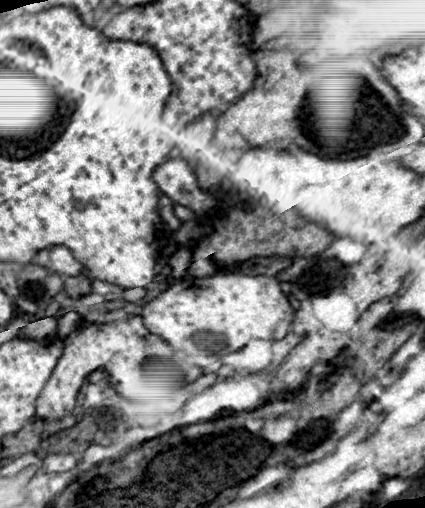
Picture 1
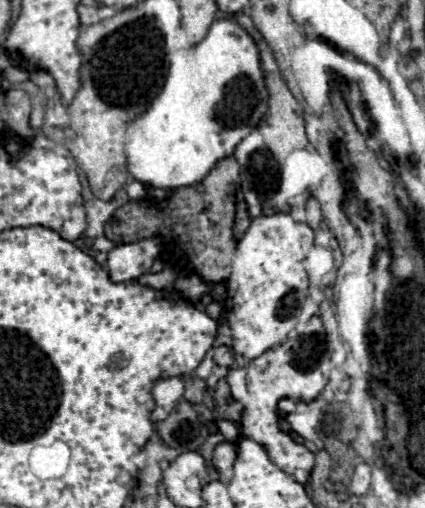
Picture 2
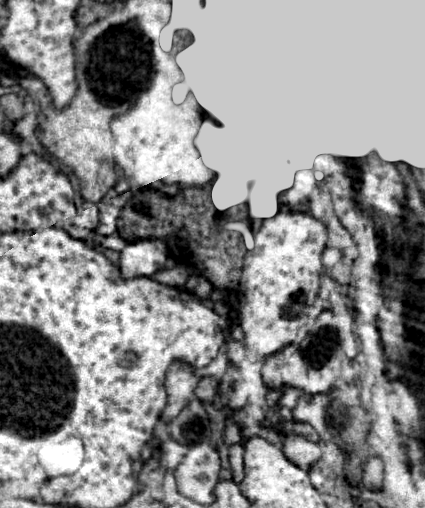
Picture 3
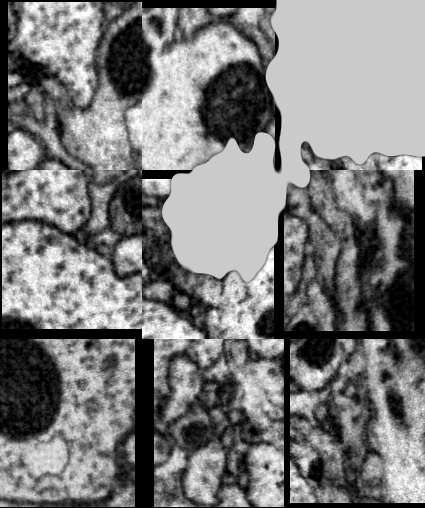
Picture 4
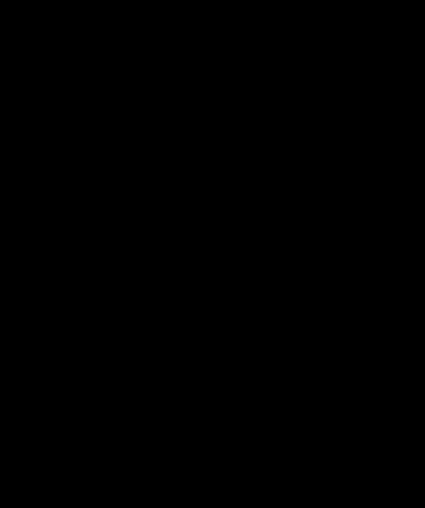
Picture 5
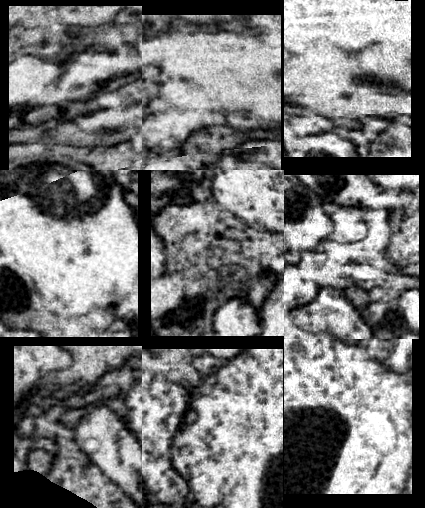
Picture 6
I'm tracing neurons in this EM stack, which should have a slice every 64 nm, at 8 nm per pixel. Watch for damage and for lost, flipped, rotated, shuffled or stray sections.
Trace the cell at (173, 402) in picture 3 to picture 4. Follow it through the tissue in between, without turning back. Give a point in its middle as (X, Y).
(187, 382)

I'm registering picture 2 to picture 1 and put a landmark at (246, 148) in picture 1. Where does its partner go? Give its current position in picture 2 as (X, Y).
(127, 172)

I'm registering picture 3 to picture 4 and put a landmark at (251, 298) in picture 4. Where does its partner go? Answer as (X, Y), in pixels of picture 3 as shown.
(271, 285)

